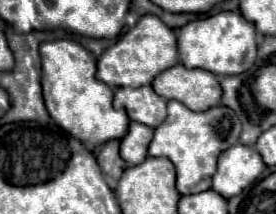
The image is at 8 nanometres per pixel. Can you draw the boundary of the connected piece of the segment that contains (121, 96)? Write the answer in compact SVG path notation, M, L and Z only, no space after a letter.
M150 85L144 87L114 87L114 107L124 107L132 121L156 127L166 117L166 99L156 95Z

